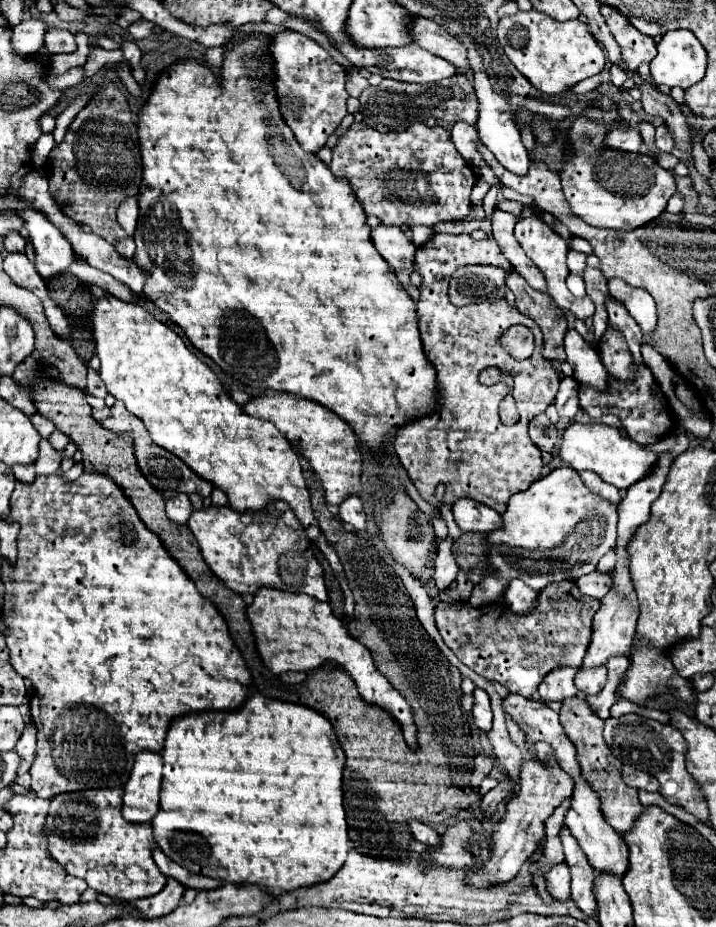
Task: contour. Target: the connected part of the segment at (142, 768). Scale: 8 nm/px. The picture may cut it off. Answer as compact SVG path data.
M140 751L130 779L124 785L122 815L132 823L146 823L158 813L162 783L162 757L154 751Z

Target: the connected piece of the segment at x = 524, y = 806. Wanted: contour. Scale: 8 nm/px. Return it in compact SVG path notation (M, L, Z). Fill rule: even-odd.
M526 761L524 767L522 767L520 777L522 777L522 783L518 787L518 795L514 795L508 801L506 813L502 815L494 835L490 837L490 841L492 841L492 859L488 863L478 865L478 869L466 877L466 881L476 885L476 887L486 887L486 885L510 881L520 871L522 863L526 859L530 859L532 853L538 849L538 843L544 839L544 821L546 821L544 851L542 851L542 857L538 857L536 863L530 867L530 873L534 869L540 869L540 873L544 873L546 867L550 867L550 865L554 865L554 863L564 859L562 843L560 843L558 833L560 833L560 827L564 825L566 807L570 807L568 797L572 795L574 781L566 773L558 771L558 767L548 769L546 765L542 765L538 761ZM562 799L566 799L566 801L562 801Z

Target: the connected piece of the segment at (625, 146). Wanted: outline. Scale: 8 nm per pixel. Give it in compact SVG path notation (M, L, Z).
M618 127L618 129L610 131L608 137L606 137L606 145L608 147L622 149L622 151L640 151L642 143L644 143L642 141L642 135L634 127L626 127L626 129Z

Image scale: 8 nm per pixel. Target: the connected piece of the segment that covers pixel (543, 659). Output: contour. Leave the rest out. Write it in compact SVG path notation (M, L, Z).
M566 579L560 583L550 583L546 589L538 591L538 601L534 611L516 615L504 601L496 601L482 607L472 607L468 601L444 603L436 605L436 625L444 643L456 653L456 657L468 665L472 671L482 675L484 679L496 679L512 693L520 693L522 697L532 697L542 679L556 667L580 667L582 659L588 651L592 639L592 621L596 611L600 609L600 601L596 597L588 597L580 593L576 581Z

